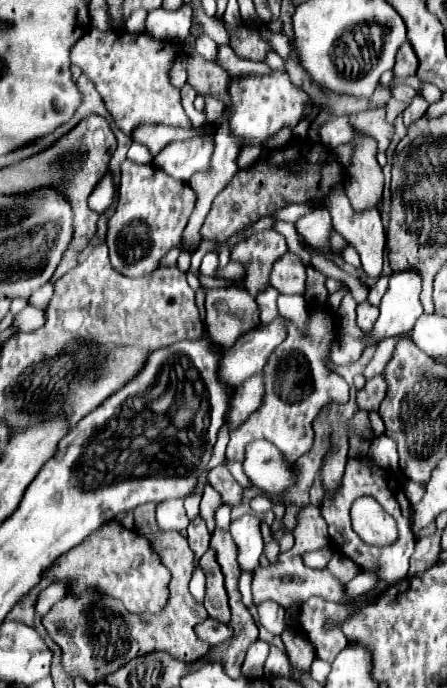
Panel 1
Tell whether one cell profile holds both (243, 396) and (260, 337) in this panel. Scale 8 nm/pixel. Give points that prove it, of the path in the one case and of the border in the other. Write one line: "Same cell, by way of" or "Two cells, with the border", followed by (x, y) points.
Two cells, with the border (232, 389), (238, 388), (238, 385), (247, 381), (250, 377), (263, 372)

